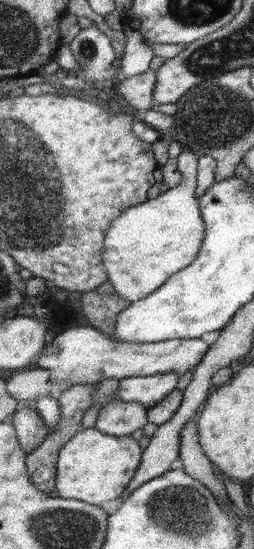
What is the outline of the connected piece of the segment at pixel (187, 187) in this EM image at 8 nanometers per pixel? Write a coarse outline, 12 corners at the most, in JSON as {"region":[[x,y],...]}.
{"region":[[183,151],[175,199],[148,199],[107,230],[103,265],[137,302],[205,242],[198,157]]}

